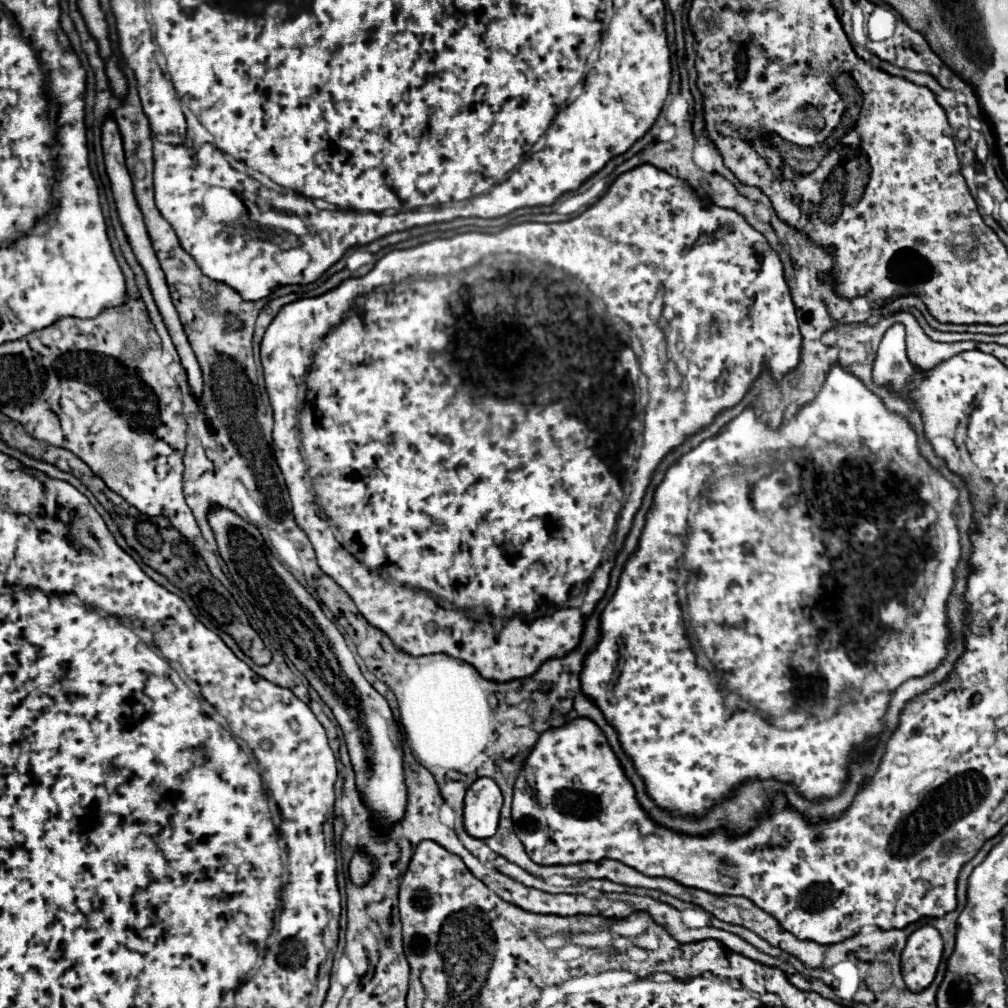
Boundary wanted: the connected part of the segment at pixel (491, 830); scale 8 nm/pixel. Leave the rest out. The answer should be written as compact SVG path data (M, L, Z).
M491 778L475 780L465 794L463 824L467 834L481 840L493 836L499 824L501 804L501 790Z

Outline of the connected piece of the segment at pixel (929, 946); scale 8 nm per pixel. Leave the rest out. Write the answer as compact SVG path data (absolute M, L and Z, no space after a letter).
M931 924L919 926L909 938L901 954L901 972L907 988L919 992L927 988L937 972L943 954L943 940L939 930Z

